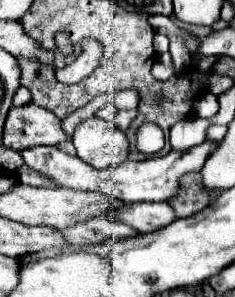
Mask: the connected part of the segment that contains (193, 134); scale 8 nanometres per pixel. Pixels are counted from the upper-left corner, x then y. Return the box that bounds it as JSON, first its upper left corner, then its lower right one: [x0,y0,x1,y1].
[171,117,213,149]

